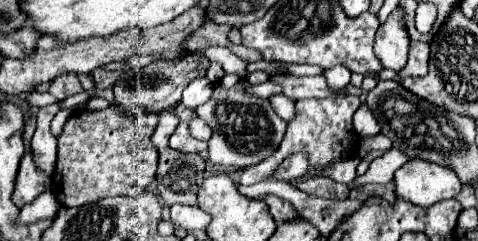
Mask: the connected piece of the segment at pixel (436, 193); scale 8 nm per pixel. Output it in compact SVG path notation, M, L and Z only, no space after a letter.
M420 158L406 162L394 172L396 198L416 206L428 208L436 202L454 198L460 190L462 184L456 172Z

